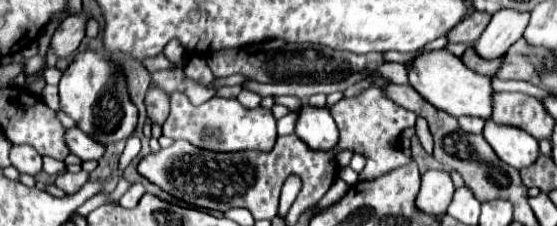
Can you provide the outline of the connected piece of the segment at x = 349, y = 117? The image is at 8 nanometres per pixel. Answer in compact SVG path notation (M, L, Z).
M367 88L353 98L343 98L331 108L331 112L333 112L333 116L337 116L337 126L341 132L339 150L351 148L355 152L365 154L366 165L364 171L359 173L360 181L381 178L381 176L385 176L401 166L407 166L411 162L411 158L407 158L401 152L397 138L407 126L415 126L417 116L413 112L397 106L389 98L385 98L381 88Z

